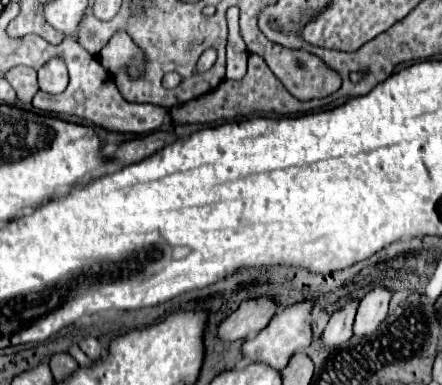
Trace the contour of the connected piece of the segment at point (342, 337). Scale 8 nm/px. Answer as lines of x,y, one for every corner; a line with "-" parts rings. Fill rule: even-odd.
350,299
344,307
340,307
338,311
332,313
324,333
322,333
322,343
328,347
340,347
342,343
346,343
352,337
352,323
354,323
354,315
358,309
358,301

